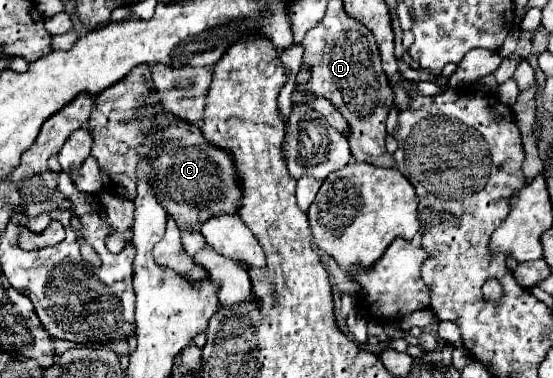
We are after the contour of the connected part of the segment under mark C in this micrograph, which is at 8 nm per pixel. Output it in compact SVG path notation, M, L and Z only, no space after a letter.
M143 65L101 91L101 101L89 119L89 133L93 137L91 155L101 167L105 189L113 189L113 193L133 199L137 187L137 165L147 157L155 167L151 187L157 201L165 207L167 215L177 221L181 231L199 231L209 217L221 213L237 215L243 187L237 177L233 155L227 149L221 151L221 147L211 145L197 125L167 111L159 103L159 93L153 87L151 67L145 67L145 75L141 75L141 71Z

